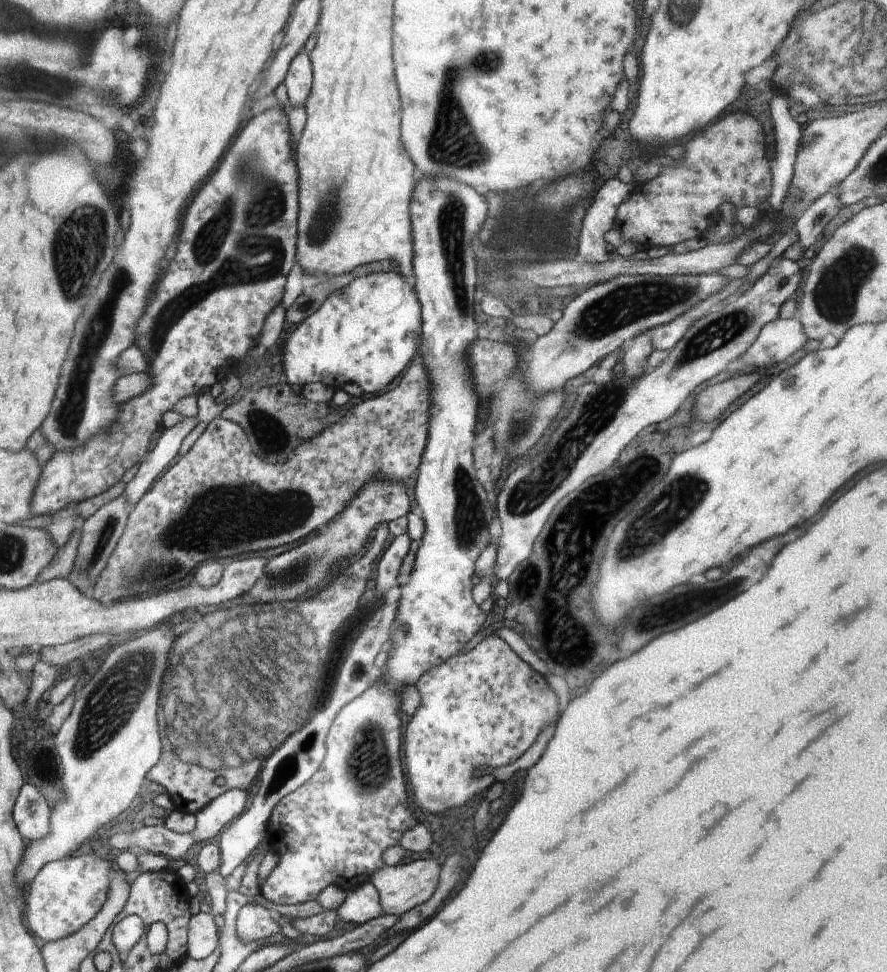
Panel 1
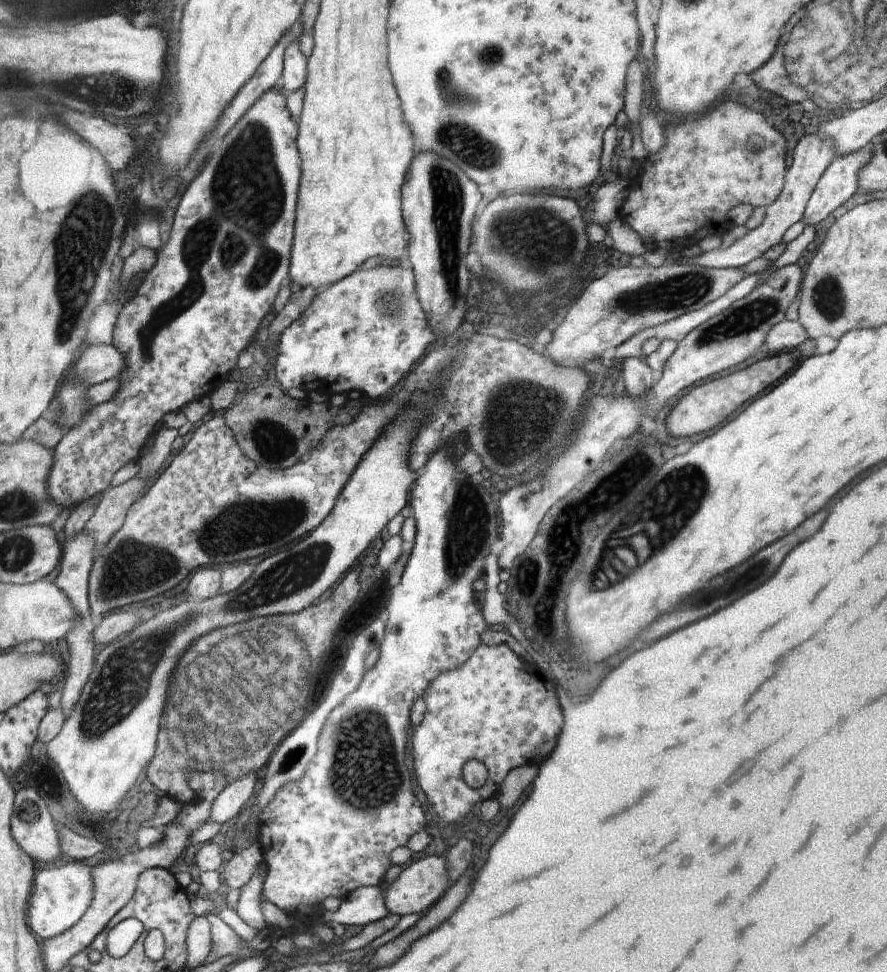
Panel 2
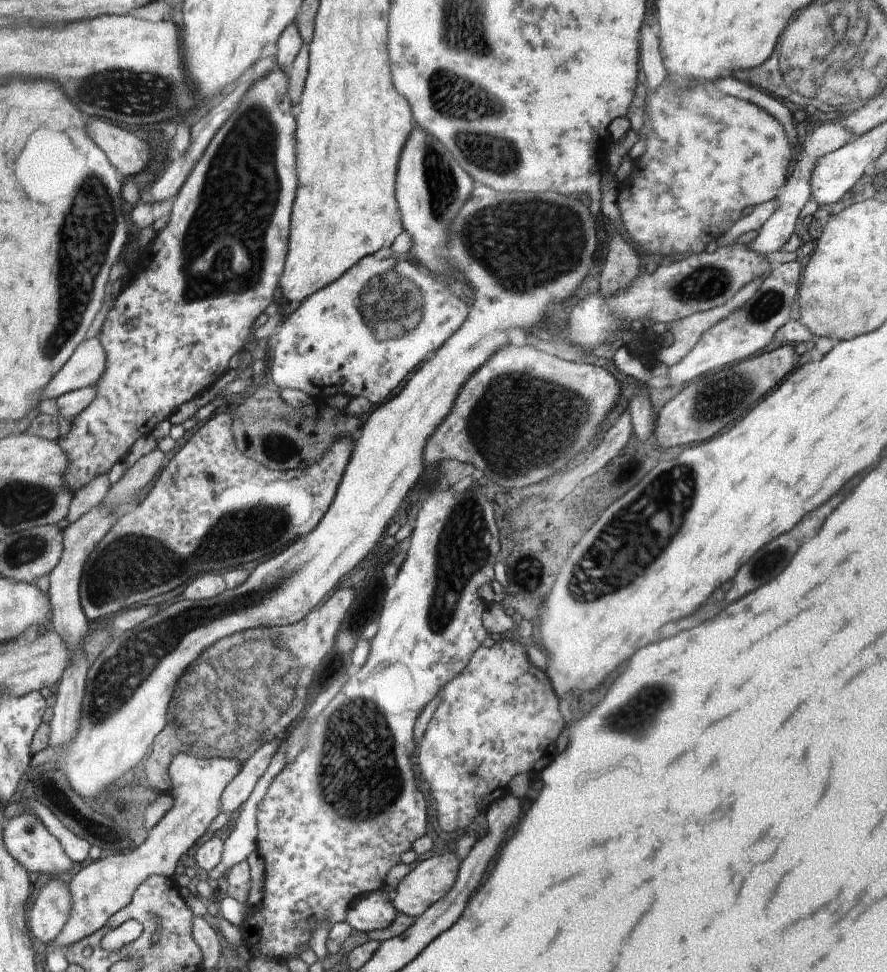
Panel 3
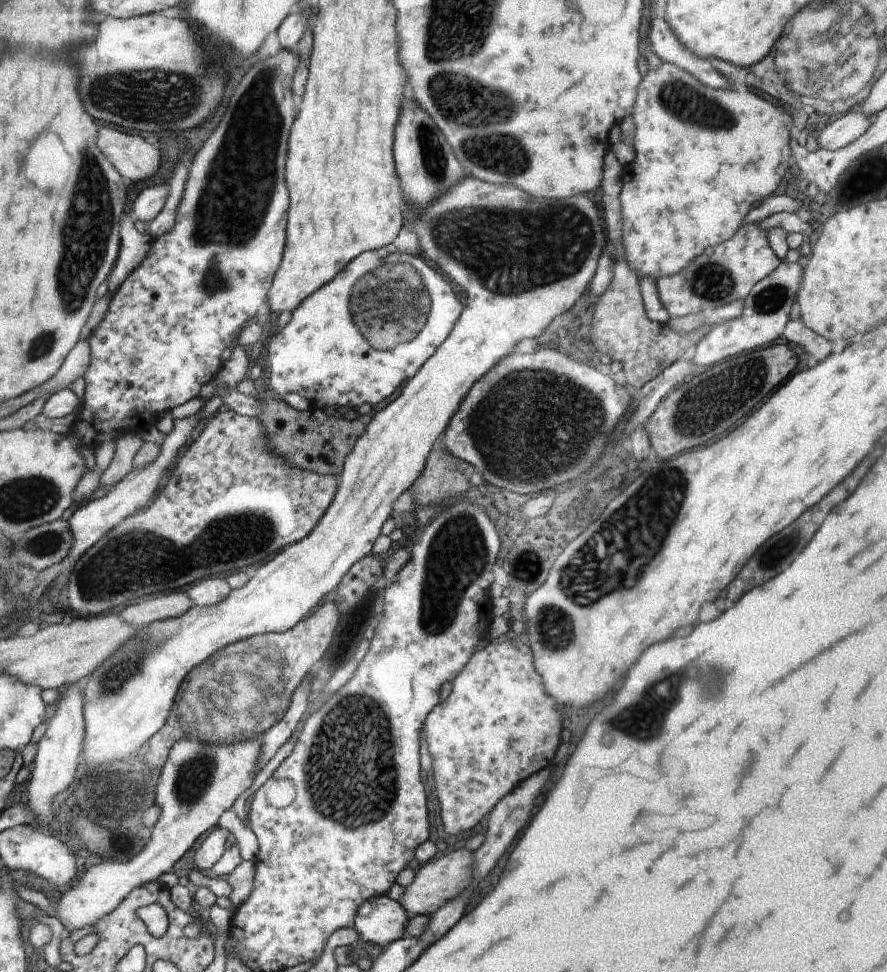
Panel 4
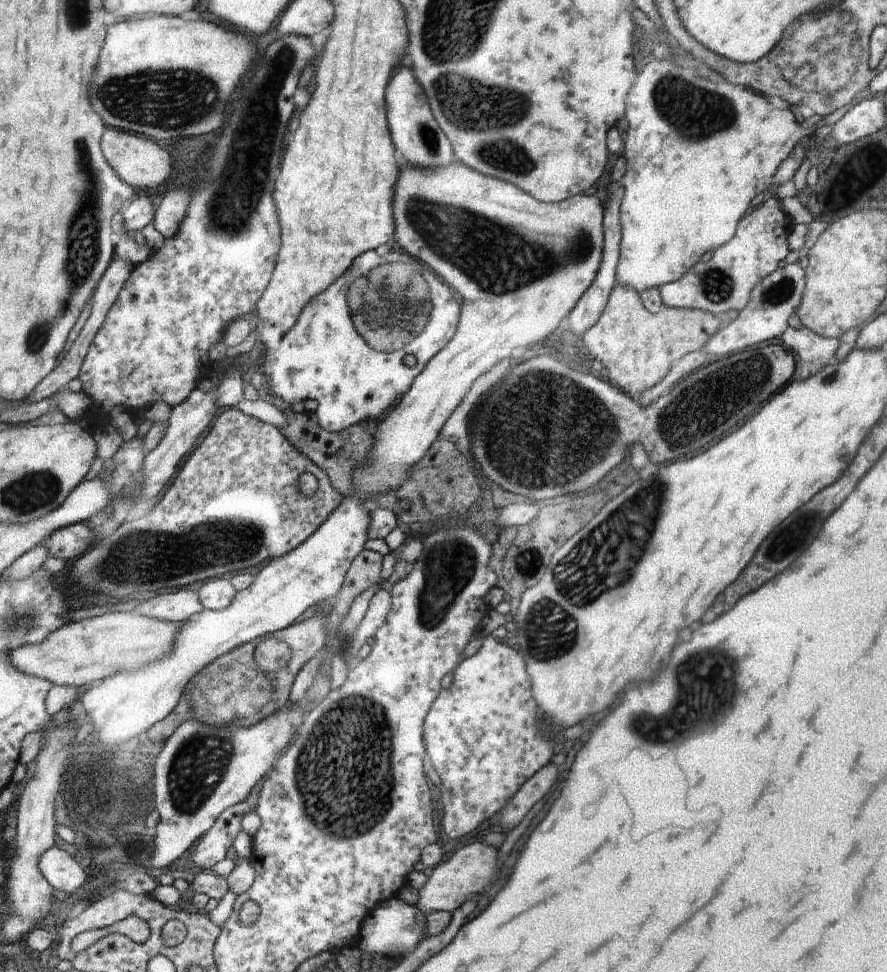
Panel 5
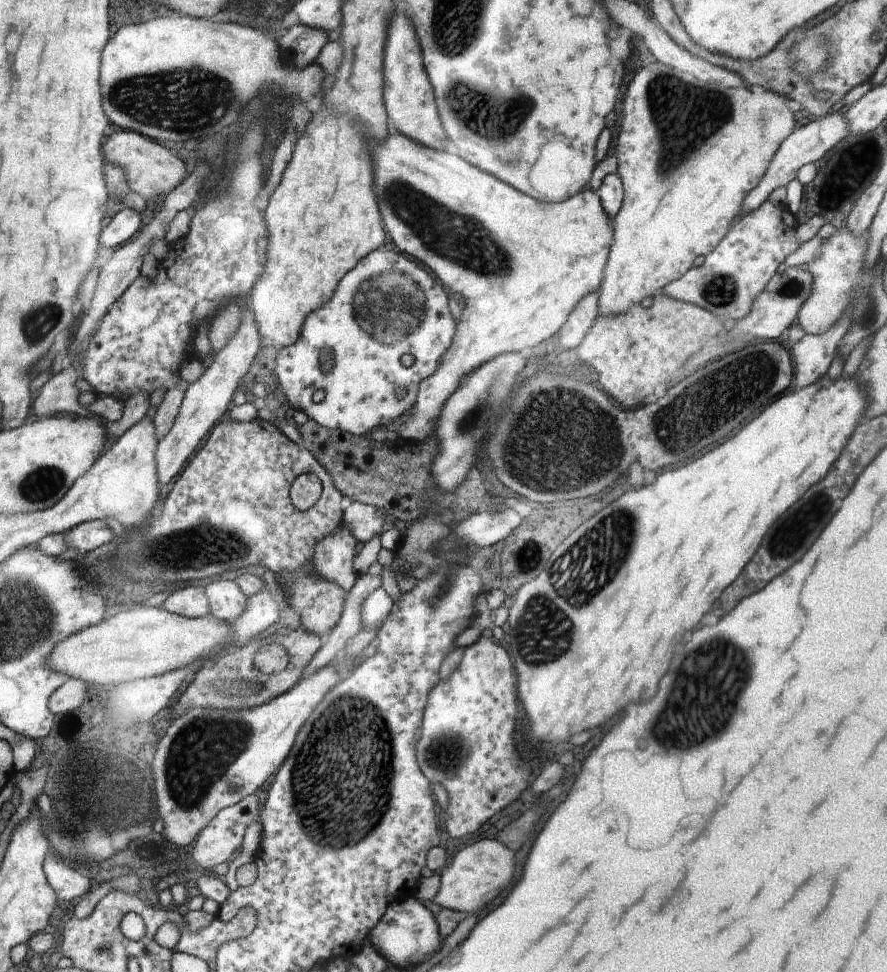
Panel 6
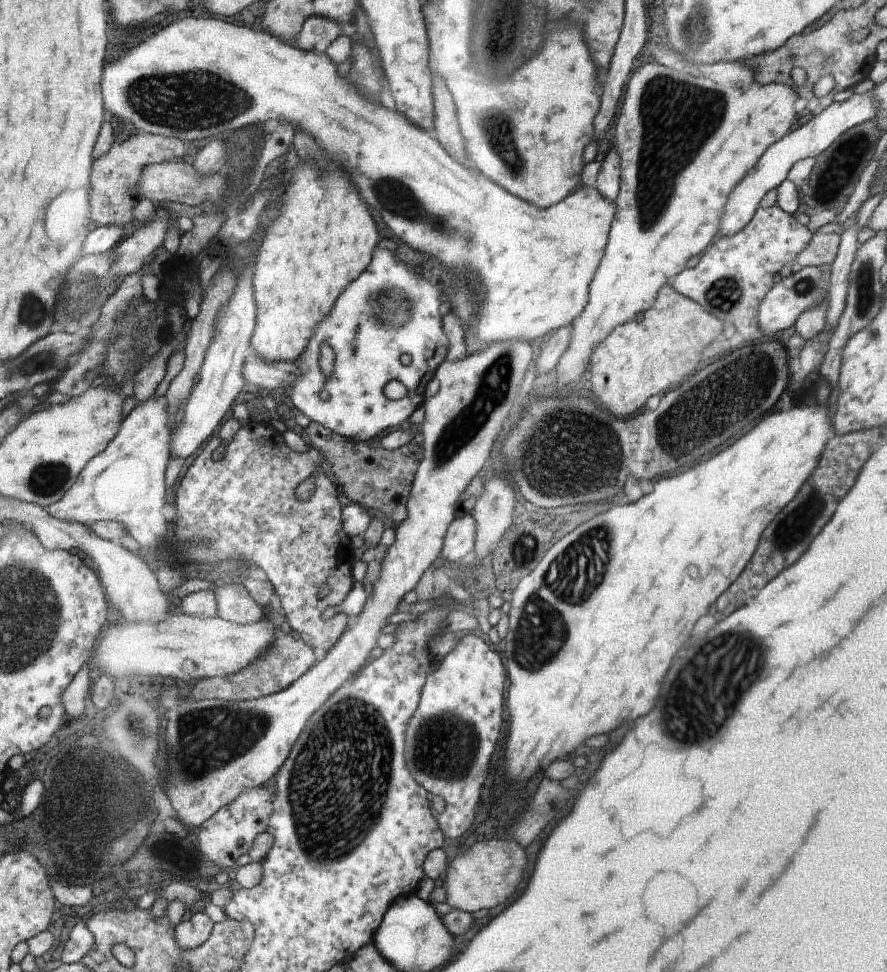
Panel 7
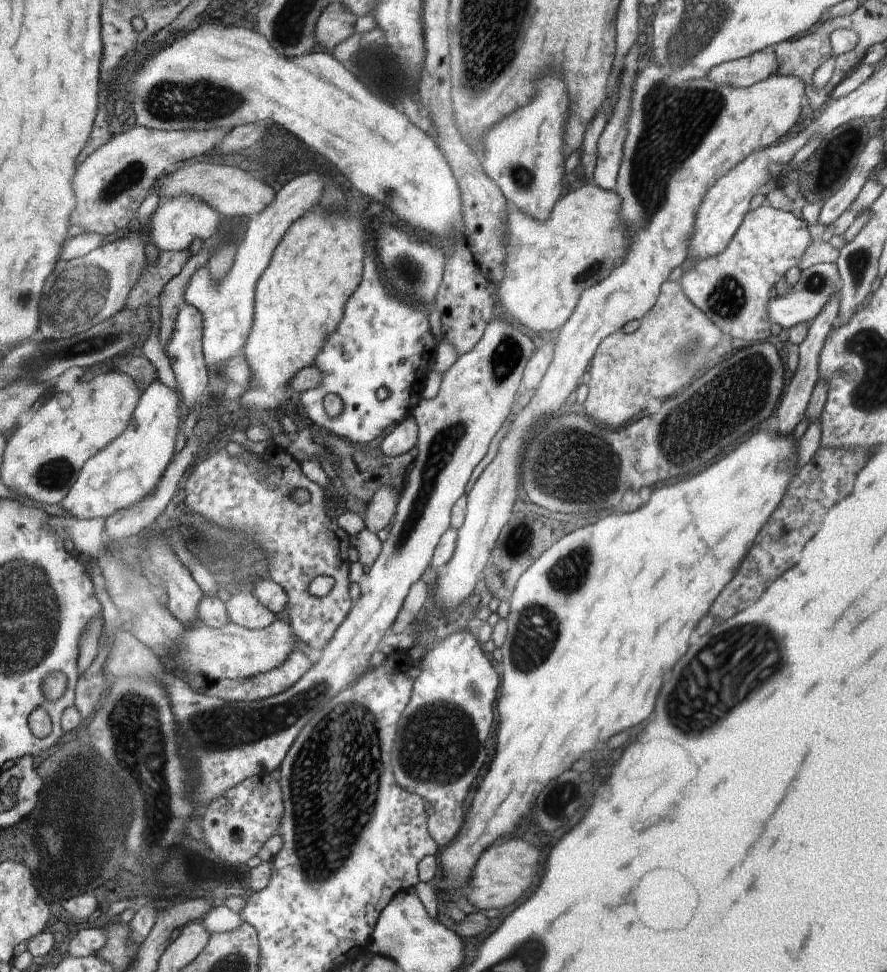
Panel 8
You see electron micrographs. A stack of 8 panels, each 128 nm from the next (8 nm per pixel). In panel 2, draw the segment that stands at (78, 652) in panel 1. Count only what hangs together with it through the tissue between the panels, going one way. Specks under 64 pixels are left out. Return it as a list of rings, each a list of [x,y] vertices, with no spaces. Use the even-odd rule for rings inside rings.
[[[118,610],[116,613],[109,612],[103,616],[99,626],[93,630],[93,643],[108,644],[121,638],[122,634],[127,634],[140,624],[138,612],[126,612]]]

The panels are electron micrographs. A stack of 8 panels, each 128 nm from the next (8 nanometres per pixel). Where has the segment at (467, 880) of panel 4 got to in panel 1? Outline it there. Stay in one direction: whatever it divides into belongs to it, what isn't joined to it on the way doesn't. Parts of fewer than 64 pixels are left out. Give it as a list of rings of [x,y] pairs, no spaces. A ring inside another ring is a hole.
[[[418,859],[410,864],[397,864],[396,866],[385,864],[373,874],[371,880],[378,891],[383,914],[401,917],[405,912],[426,902],[432,893],[438,891],[440,873],[441,866],[438,865],[436,859]]]

